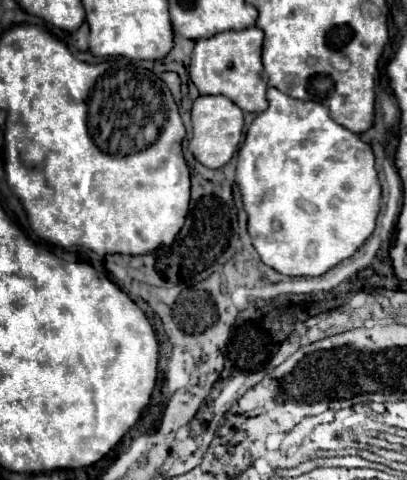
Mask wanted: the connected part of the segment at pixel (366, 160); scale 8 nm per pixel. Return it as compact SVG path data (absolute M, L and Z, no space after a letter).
M268 88L266 98L268 98L268 108L262 114L258 114L254 118L254 122L250 124L250 128L246 132L244 146L240 148L238 162L236 162L236 184L240 188L242 204L244 204L244 210L248 214L248 234L252 238L252 244L254 244L256 252L260 254L260 260L266 266L274 268L276 272L286 274L286 276L322 276L330 268L334 268L338 262L350 258L366 242L366 238L374 232L376 216L378 216L378 210L380 210L380 182L378 182L378 172L376 172L376 166L374 166L374 154L372 154L372 148L366 142L360 140L358 134L354 134L354 132L342 128L340 124L336 124L330 118L328 108L322 106L320 102L296 100L296 98L290 98L290 96L282 94L276 88Z

